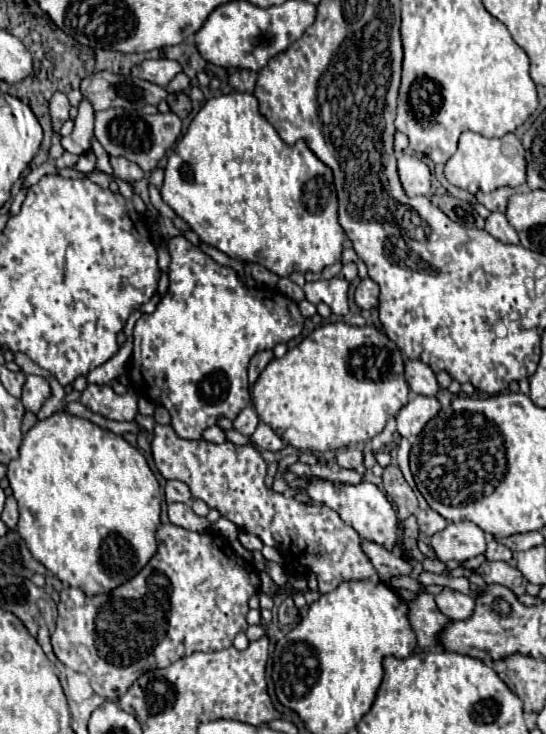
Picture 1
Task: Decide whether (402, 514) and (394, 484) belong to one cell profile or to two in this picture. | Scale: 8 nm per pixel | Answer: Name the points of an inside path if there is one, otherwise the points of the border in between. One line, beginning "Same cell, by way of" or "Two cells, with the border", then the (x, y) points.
Same cell, by way of (403, 499)

